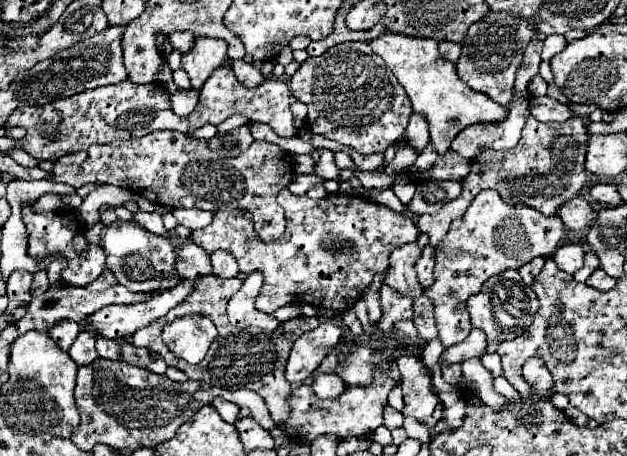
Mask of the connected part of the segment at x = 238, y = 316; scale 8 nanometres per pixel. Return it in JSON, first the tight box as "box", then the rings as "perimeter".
{"box":[228,272,278,330],"perimeter":[[[250,272],[242,284],[242,288],[230,298],[228,302],[228,318],[236,328],[248,328],[248,326],[258,326],[264,330],[276,330],[278,320],[272,314],[260,312],[254,308],[256,296],[264,284],[262,272]]]}

